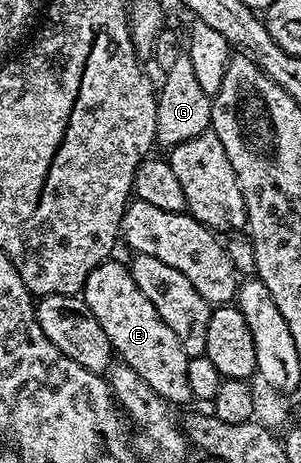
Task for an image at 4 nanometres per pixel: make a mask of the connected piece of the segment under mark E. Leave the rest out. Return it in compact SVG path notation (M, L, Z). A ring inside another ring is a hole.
M117 259L104 261L97 265L91 275L87 275L87 283L83 296L89 313L99 319L99 327L107 331L107 339L111 339L114 354L124 364L131 366L135 375L151 387L161 398L174 406L180 407L186 401L194 400L191 386L187 383L187 363L190 357L183 351L175 331L159 319L159 311L135 287L135 279L129 273L128 264L120 265Z

